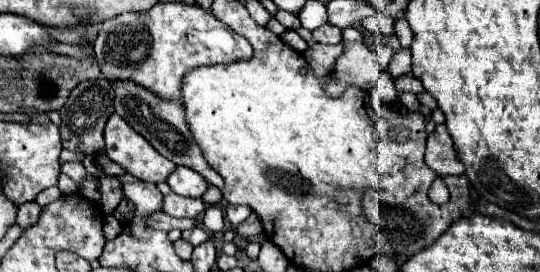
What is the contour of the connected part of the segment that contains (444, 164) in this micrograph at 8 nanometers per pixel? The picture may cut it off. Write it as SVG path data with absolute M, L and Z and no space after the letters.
M437 125L435 131L427 137L427 151L425 151L425 163L439 175L461 175L465 171L451 135L447 133L445 125Z

